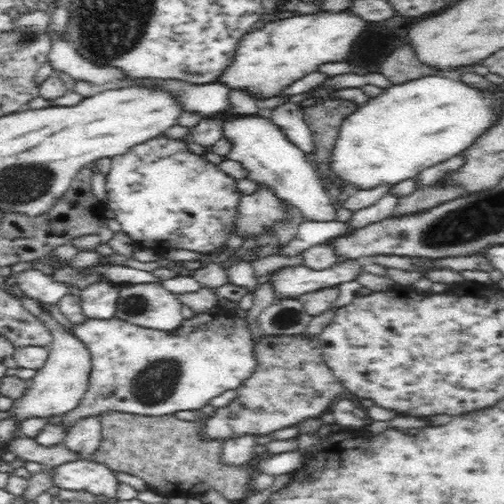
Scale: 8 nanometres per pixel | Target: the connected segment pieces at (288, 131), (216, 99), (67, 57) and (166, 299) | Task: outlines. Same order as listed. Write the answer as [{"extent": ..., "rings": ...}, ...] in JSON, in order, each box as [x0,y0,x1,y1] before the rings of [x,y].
[{"extent":[270,104,314,153],"rings":[[[284,104],[272,109],[270,123],[278,126],[278,129],[286,135],[286,139],[303,153],[311,152],[314,146],[310,129],[304,122],[302,110],[304,105]]]},{"extent":[126,81,232,118],"rings":[[[126,81],[126,87],[137,85],[152,85],[158,88],[169,88],[177,92],[186,106],[186,111],[199,113],[210,118],[230,107],[229,95],[232,89],[223,82],[216,84],[191,84],[184,81]]]},{"extent":[49,40,124,85],"rings":[[[64,40],[52,46],[49,64],[54,70],[68,74],[76,81],[85,81],[94,85],[124,82],[118,69],[99,69],[92,62],[89,64],[86,58],[77,54],[76,50]]]},{"extent":[116,283,182,331],"rings":[[[137,283],[133,285],[121,285],[118,297],[118,310],[116,318],[128,321],[132,324],[150,327],[156,330],[172,331],[182,324],[182,306],[176,294],[170,292],[160,283]]]}]

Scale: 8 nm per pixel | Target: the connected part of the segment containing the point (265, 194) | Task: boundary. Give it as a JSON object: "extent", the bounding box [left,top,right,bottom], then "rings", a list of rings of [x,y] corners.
{"extent":[234,189,284,240],"rings":[[[257,189],[250,195],[241,196],[240,217],[234,234],[242,236],[243,240],[252,236],[258,238],[282,218],[284,209],[280,199],[270,190]]]}

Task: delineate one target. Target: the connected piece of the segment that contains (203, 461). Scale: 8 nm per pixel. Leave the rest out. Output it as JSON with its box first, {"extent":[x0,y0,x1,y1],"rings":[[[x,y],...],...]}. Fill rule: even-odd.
{"extent":[87,406,264,501],"rings":[[[203,406],[189,415],[166,415],[165,417],[143,417],[142,415],[104,411],[97,415],[101,420],[102,438],[98,448],[87,456],[112,467],[118,472],[138,476],[146,482],[151,494],[169,497],[184,495],[193,497],[208,490],[216,490],[227,501],[245,501],[250,497],[250,480],[258,473],[264,455],[254,455],[241,466],[222,464],[222,444],[226,438],[209,438],[205,434],[205,422],[217,413],[217,408]]]}

